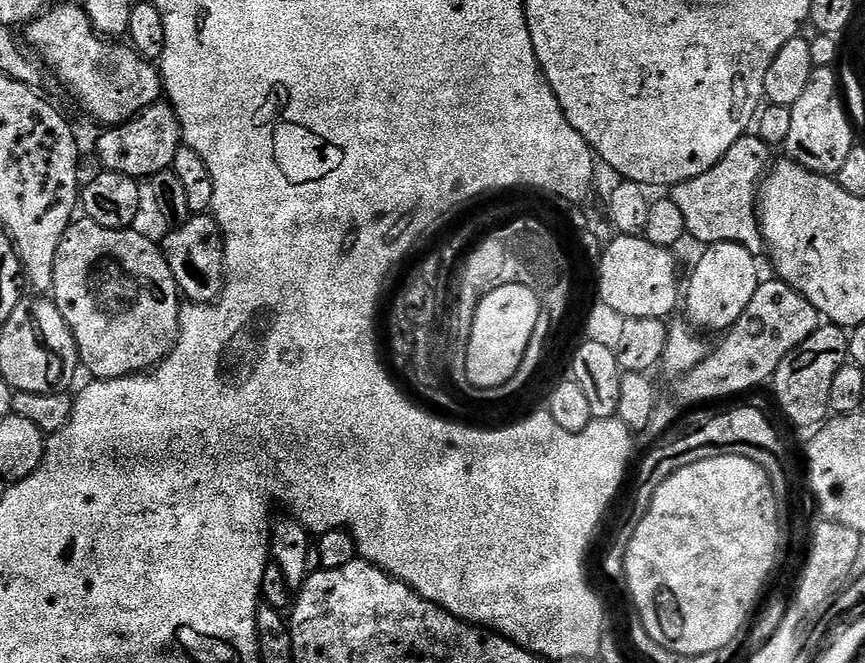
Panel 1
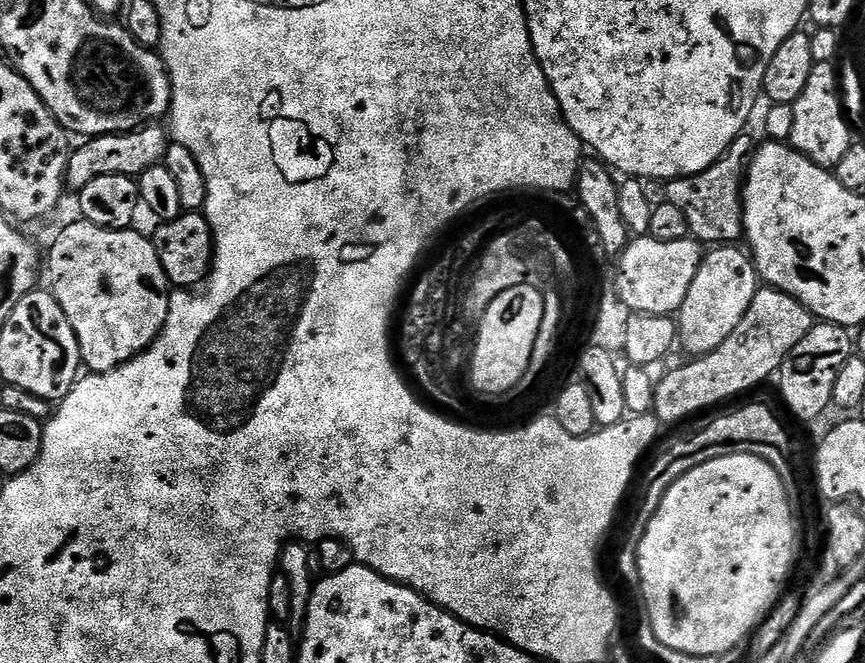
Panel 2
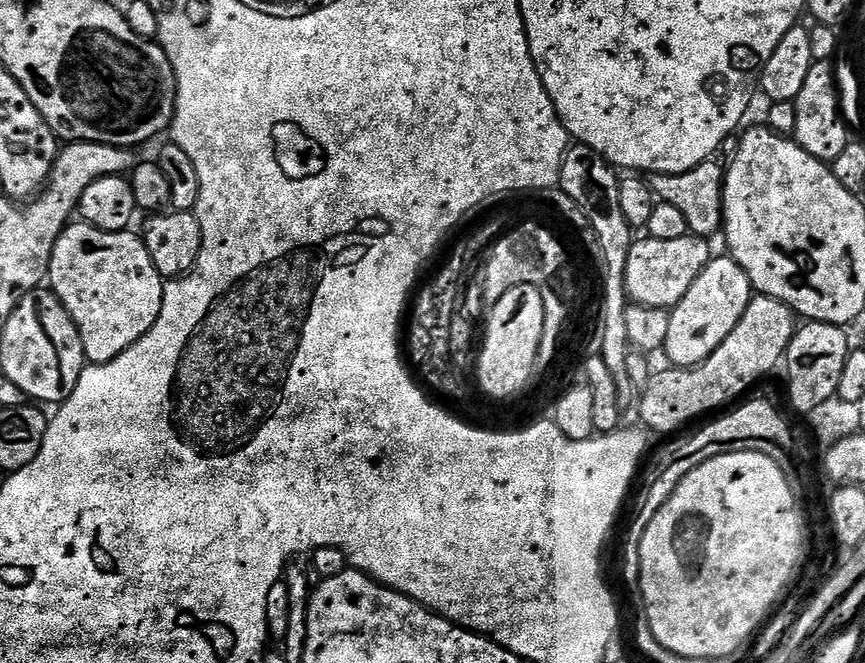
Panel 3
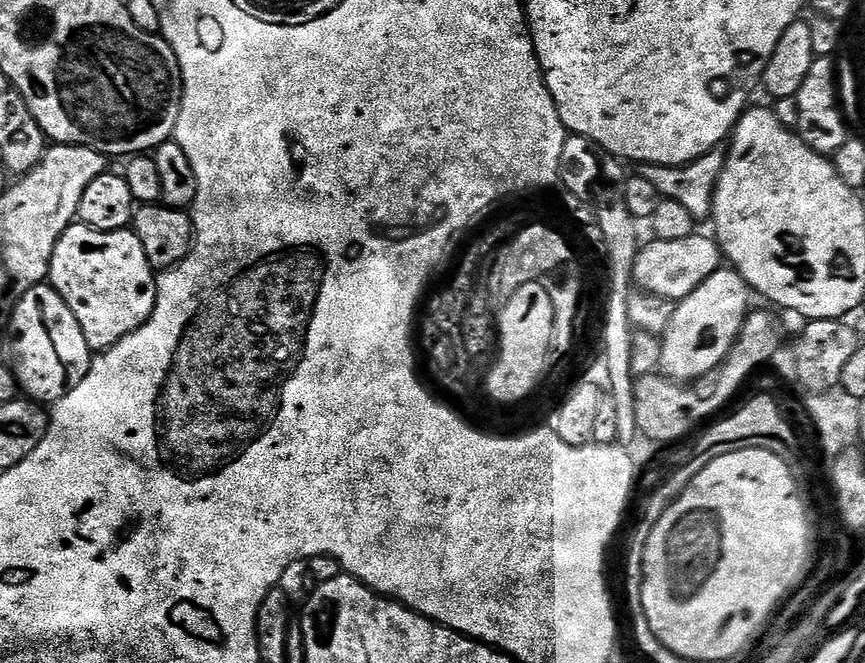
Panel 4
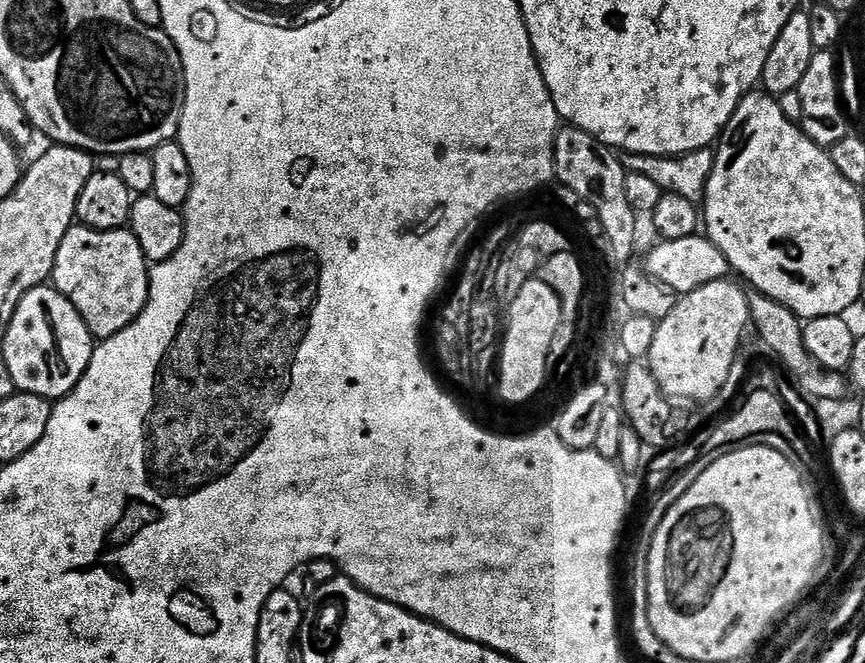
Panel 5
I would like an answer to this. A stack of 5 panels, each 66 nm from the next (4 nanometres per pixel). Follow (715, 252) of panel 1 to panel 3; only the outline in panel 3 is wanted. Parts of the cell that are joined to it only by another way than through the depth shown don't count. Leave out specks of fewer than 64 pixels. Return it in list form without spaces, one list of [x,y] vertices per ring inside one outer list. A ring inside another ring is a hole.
[[[717,255],[694,278],[694,286],[686,290],[683,298],[676,303],[670,312],[670,330],[666,333],[663,355],[668,355],[673,365],[678,368],[693,368],[701,364],[710,354],[726,342],[726,334],[738,326],[742,314],[746,314],[746,306],[754,295],[754,289],[746,270],[738,266],[731,255]]]

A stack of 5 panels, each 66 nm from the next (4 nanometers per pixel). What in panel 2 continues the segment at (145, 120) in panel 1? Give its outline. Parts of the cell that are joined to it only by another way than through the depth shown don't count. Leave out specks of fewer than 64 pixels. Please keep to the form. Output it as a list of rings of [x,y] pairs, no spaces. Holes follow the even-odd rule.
[[[159,123],[146,124],[143,128],[135,132],[119,132],[118,134],[110,134],[109,136],[94,136],[83,141],[81,148],[73,147],[68,158],[68,179],[67,187],[73,190],[85,188],[90,182],[94,182],[94,178],[102,178],[103,176],[131,176],[138,178],[146,170],[150,170],[150,166],[161,163],[170,143],[170,136],[167,131],[160,129]]]

